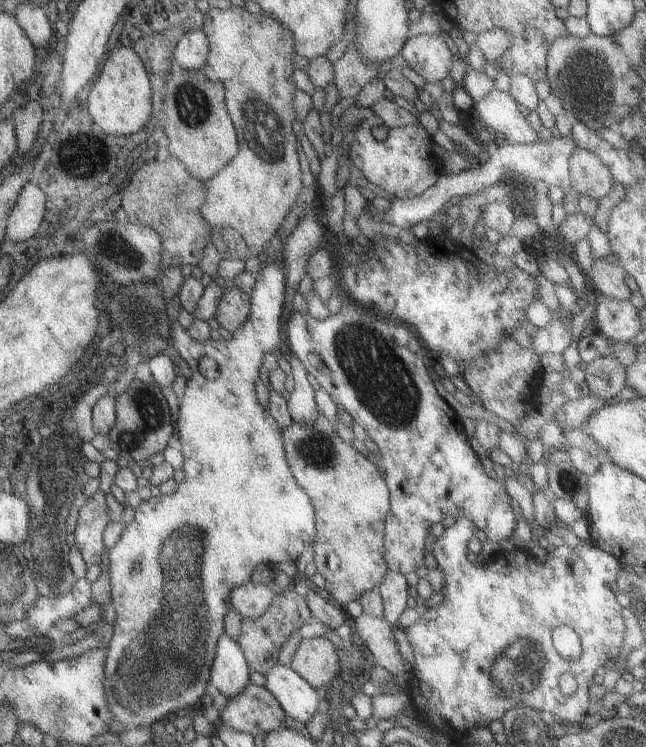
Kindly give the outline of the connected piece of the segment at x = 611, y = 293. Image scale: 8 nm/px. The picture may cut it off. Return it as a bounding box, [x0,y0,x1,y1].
[589,258,629,300]

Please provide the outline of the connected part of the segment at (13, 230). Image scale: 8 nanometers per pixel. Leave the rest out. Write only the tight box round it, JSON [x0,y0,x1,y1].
[6,182,43,242]

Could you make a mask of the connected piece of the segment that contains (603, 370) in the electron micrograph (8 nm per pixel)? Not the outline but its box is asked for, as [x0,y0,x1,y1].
[584,356,625,402]

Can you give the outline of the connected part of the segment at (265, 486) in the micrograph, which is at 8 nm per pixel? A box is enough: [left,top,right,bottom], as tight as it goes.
[102,259,313,729]

